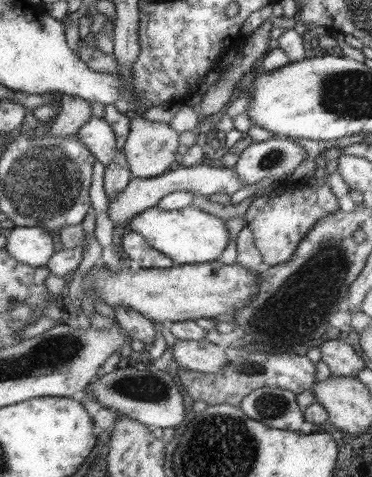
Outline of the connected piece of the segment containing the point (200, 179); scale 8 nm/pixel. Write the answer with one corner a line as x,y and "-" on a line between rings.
207,161
192,167
180,165
180,167
175,168
174,171
167,171
165,174
152,179
133,177
122,193
116,197
108,197
110,201
109,215
115,226
121,226
128,223
133,216
142,213
142,211
154,208
162,197
175,193
176,191
191,192
194,195
208,197
215,194
227,194
232,196
246,186
244,180
236,174
234,168
218,168
216,165
210,166

